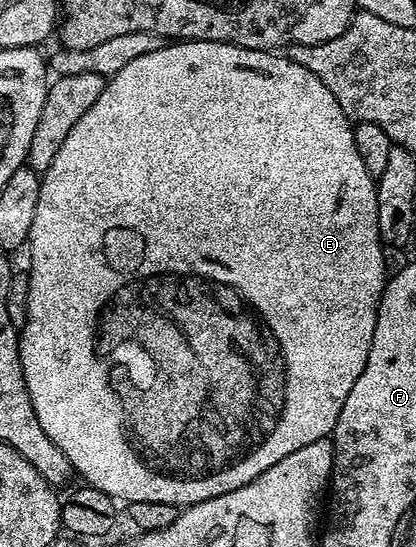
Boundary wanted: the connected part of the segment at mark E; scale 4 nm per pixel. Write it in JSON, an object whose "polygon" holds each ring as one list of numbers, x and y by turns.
{"polygon":[[175,40,160,51,152,51,152,55,140,55,140,59,132,59,132,63,114,77,109,78,100,91,100,99,80,115,76,127,68,131,68,139,60,143,60,151,56,151,56,159,52,159,52,167,41,174,40,200,36,203,36,216,32,219,32,231,28,242,30,249,30,282,26,285,26,322,20,330,18,338,18,354,24,371,24,383,28,387,28,395,32,399,32,407,36,411,36,419,40,427,44,427,44,435,52,439,64,455,68,455,70,465,75,474,87,486,98,488,122,503,131,501,147,501,148,503,168,503,185,507,195,505,204,499,212,499,216,495,224,495,228,491,236,491,256,475,268,471,272,463,280,463,284,455,292,455,292,451,300,451,300,447,308,447,308,443,316,443,316,439,330,437,336,427,336,419,340,419,340,407,344,407,344,399,348,391,352,391,352,383,360,379,360,371,368,363,368,351,372,347,372,335,378,318,378,301,382,298,382,286,386,273,386,261,381,257,384,242,378,234,376,219,376,181,364,167,364,159,356,151,354,130,351,122,344,115,340,103,308,71,308,67,300,67,300,63,290,60,289,56,265,49,245,49,239,45,229,45,223,41,184,41]]}

